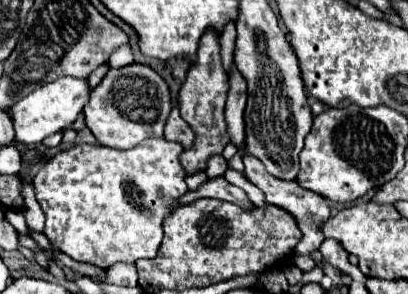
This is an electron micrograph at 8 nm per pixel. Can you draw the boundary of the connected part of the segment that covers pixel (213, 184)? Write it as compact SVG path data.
M220 176L220 178L214 178L214 180L208 180L208 182L202 184L200 190L196 190L196 192L188 192L186 198L182 198L180 204L188 204L188 202L198 200L198 198L218 198L218 200L222 198L222 200L226 200L226 202L232 202L232 204L244 208L244 210L250 210L250 206L254 206L254 204L248 200L248 196L246 196L246 192L244 192L242 188L232 186L232 184L226 182L222 176Z

